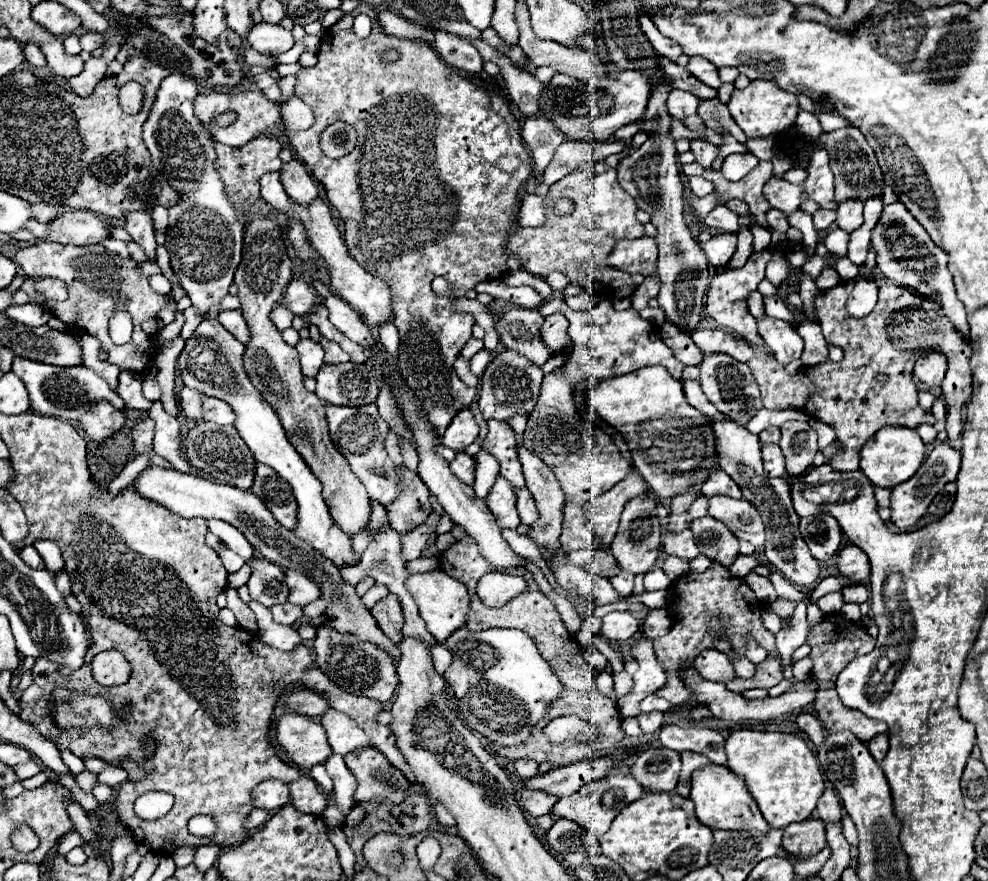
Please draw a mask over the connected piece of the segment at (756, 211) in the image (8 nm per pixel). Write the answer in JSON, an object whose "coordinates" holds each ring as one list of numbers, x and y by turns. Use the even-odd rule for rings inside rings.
{"coordinates":[[762,160,748,176,744,176,740,182,728,182,724,180,724,176,720,172,714,172,712,168,704,170,700,164,692,162,690,164,684,164,682,166,683,174,688,178,689,175,698,174,698,176,704,176,706,180,714,182,716,186,716,192,720,194,720,204,728,202,730,198,740,198,744,202,748,202,750,206,750,212,756,216,758,224,762,226,768,226,766,224,766,218,764,218,764,212,770,210,770,204,766,204,764,196,762,196,762,186,764,182,770,178,770,168,772,168,772,162,770,160]]}

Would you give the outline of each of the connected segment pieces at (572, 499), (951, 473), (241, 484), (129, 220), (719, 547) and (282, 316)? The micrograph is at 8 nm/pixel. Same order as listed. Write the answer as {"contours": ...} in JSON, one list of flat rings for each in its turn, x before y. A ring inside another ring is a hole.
{"contours":[[[552,298,552,300,540,304,538,312,542,316,560,312,560,314,564,314,568,318,572,350,570,350,568,358,564,360,562,368,558,368,552,374,544,376,538,402,536,402,534,410,530,412,530,416,528,416,528,426,526,426,526,432,524,432,524,446,530,452,534,452,540,460,544,460,554,470,554,474,556,474,556,478,558,478,558,482,560,482,560,486,564,490,566,516,564,516,564,530,562,530,562,540,564,540,562,542,562,550,568,554,568,552,580,550,580,548,600,548,600,544,580,544,578,538,576,540,568,540,568,534,574,532,574,536,576,536,576,534,580,534,580,526,584,526,584,524,590,526,590,520,584,514,584,506,588,502,594,502,596,496,600,496,602,492,610,490,614,484,618,484,620,478,624,478,630,472,630,464,620,456,614,440,608,434,604,434,604,432,582,432,584,428,576,428,574,386,580,384,582,380,598,380,600,382,600,380,622,376,622,374,628,374,628,372,634,372,634,370,640,370,644,366,652,366,652,364,662,364,662,366,668,368,668,372,674,378,680,378,684,364,680,364,680,360,676,360,676,356,672,356,672,350,660,340,660,336,656,332,656,326,650,320,644,320,634,308,620,312,620,310,612,308,610,300,598,300,594,308,584,310,584,312,576,312,576,310,568,308,562,298]],[[948,440,944,442,936,442,936,446,932,448,932,452,924,458,922,466,918,468,918,472,898,484,896,488,892,488,892,502,890,502,890,508,892,508,892,522,900,528,900,530,906,530,910,526,914,526,918,522,918,518,926,512,928,504,934,500,934,496,950,482,956,480,958,476,958,470,960,470,960,450,956,450,954,446,950,446]],[[202,422,196,428,188,430,188,434,182,438,182,446,186,460,198,472,208,474,216,482,232,484,240,490,250,490,254,476,254,456,252,452,248,452,248,446,238,436,234,426,218,426,212,422]],[[138,210,138,212,130,212,126,214,126,226,128,234,132,236,134,242,138,242,146,252,148,256,156,256,156,238,154,238,154,224,152,224,152,218,146,210]],[[702,516,690,522,690,530,694,534,696,546,700,548,700,554,708,556,710,560,718,560,726,568,734,562,738,554,738,538,732,536,724,524,712,516]],[[278,304,270,314,270,319,280,332,291,327,294,315,282,304]]]}

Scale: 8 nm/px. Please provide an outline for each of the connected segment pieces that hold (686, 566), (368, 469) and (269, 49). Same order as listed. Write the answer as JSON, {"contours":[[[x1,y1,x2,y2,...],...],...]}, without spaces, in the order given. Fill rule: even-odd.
{"contours":[[[668,556,664,562,664,572,668,574,668,578,674,582,676,578,680,578,682,574,686,574,690,570,690,562,680,560,676,556]],[[326,404,326,418,328,418,330,438,332,438,334,446,348,460,352,472,362,480,362,484,368,490,368,496,372,500,380,502,382,506,388,506,392,500,396,500,402,488,400,488,400,480,396,476,396,464,392,464,390,456,384,450,384,440,386,440,390,428,388,428,386,420,378,414,376,404,366,404,366,406,360,406,360,408],[374,468,386,470,386,478,384,476,376,476]],[[266,22,254,24,246,40,254,50,268,56,282,54,294,46,294,36,290,34,290,30,284,30,282,26,274,26]]]}

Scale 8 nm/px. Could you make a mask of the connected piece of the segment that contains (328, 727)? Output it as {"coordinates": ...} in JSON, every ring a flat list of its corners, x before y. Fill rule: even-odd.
{"coordinates":[[330,708,322,716,322,726,328,734,328,744,332,746,332,752,340,756,374,746,372,740,366,736,366,732,360,726,356,726,352,718,340,714,334,708]]}

